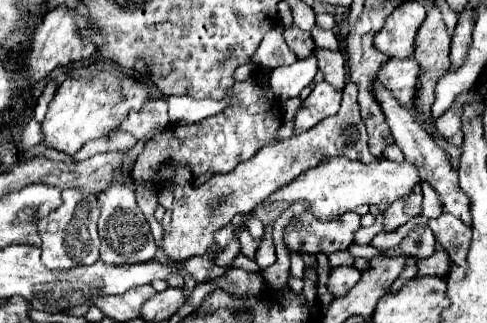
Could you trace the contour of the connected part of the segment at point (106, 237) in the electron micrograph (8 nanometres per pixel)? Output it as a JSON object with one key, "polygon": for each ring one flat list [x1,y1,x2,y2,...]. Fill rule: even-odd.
{"polygon":[[131,182,113,184,97,196,101,204,99,214,99,236,101,236,101,260,107,264,133,264,147,262,155,256,155,240,149,230,149,224,135,202]]}

